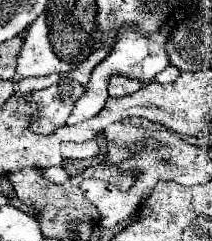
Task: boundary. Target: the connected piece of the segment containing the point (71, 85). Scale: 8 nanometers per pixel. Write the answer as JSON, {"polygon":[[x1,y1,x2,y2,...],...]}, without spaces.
{"polygon":[[61,77,59,83,31,93,31,97,39,103,39,117,35,119,35,133,51,133,57,127,65,125,75,101,83,93,83,85,71,77]]}

